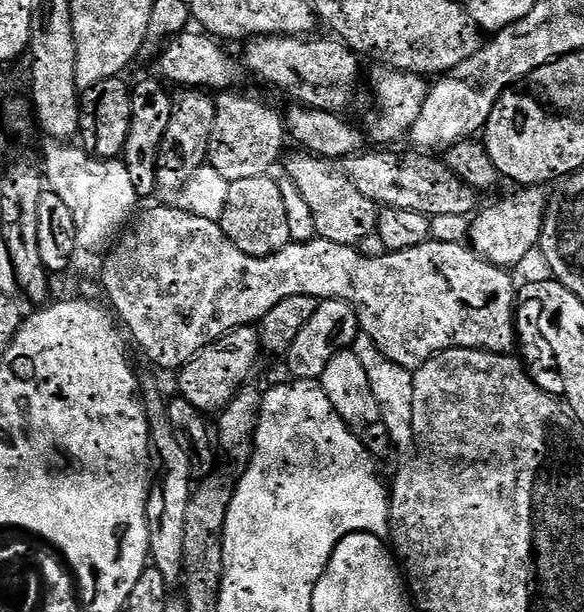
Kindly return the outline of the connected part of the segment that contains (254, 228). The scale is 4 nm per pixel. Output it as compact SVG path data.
M268 175L231 183L219 223L229 240L233 240L233 244L237 244L241 252L254 258L264 258L273 252L281 252L281 248L292 243L279 183Z

